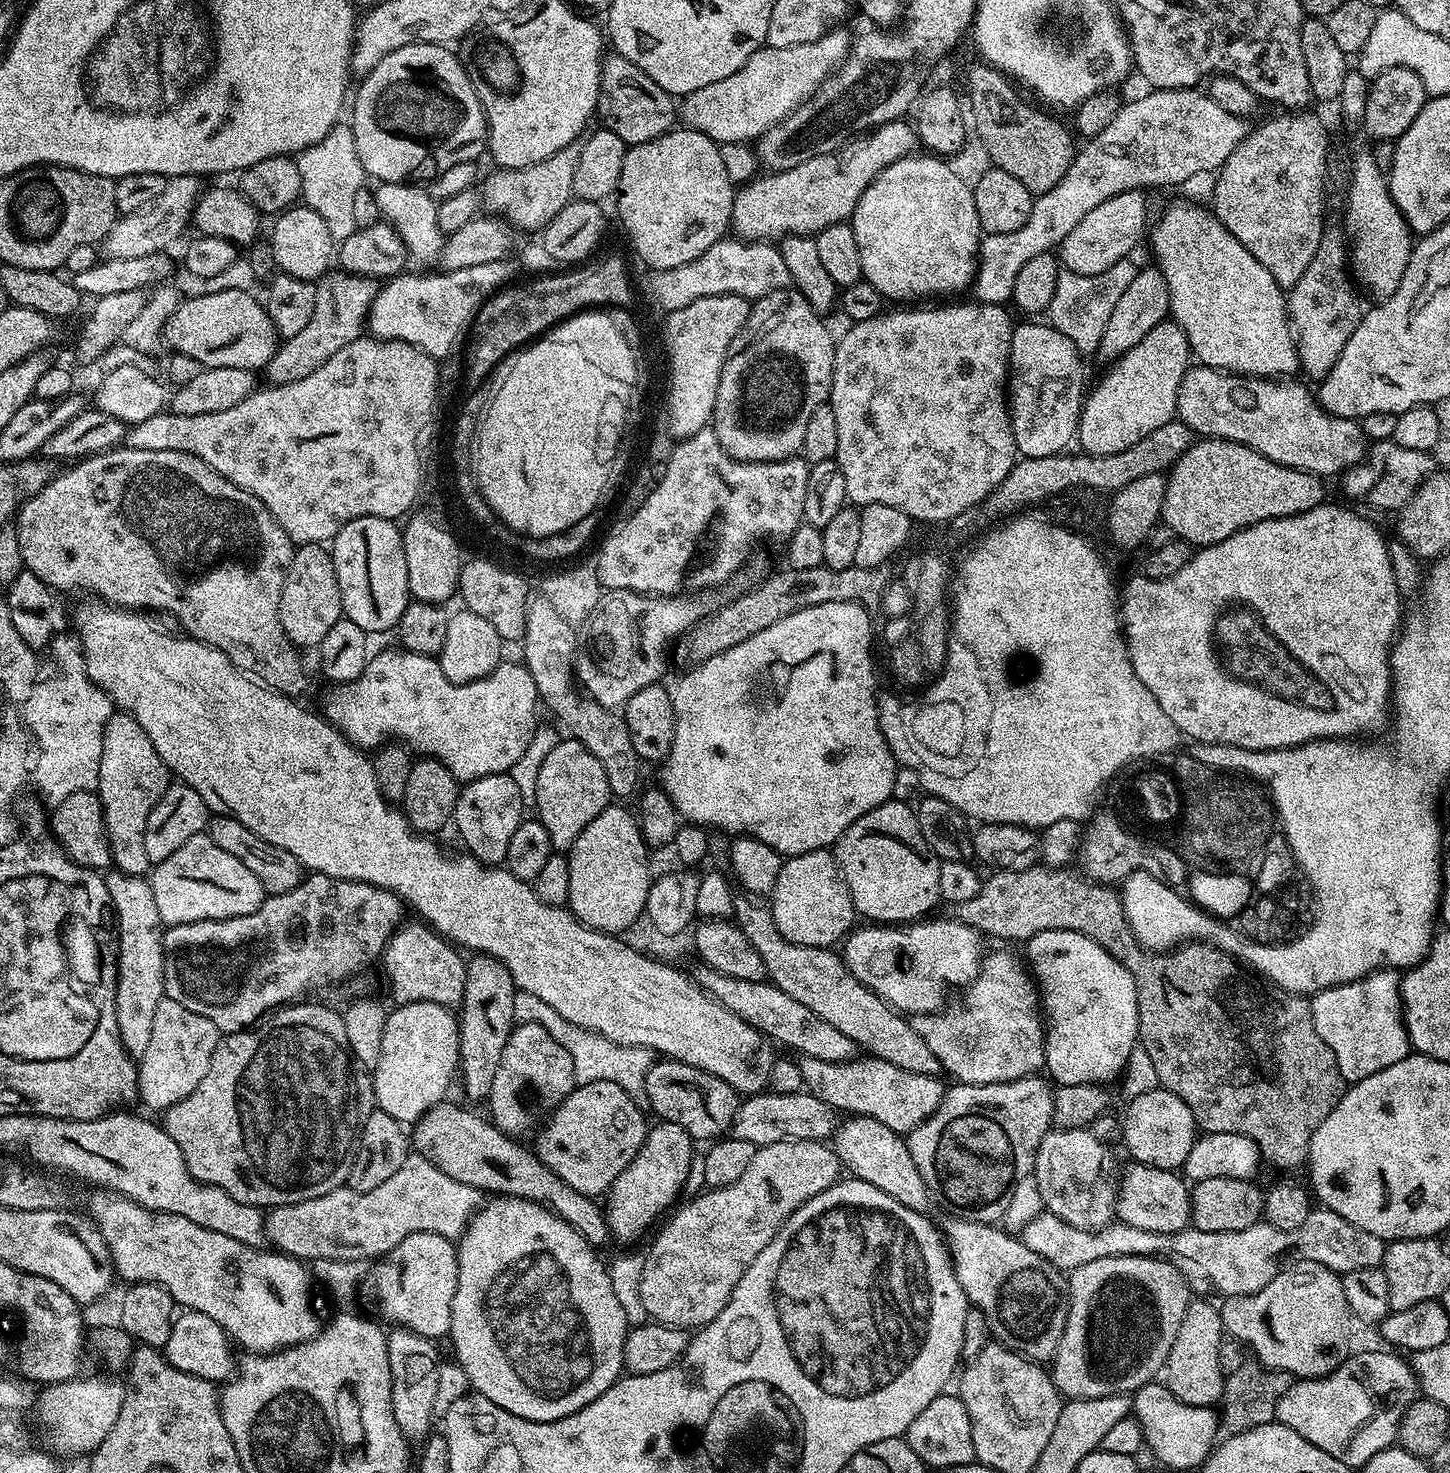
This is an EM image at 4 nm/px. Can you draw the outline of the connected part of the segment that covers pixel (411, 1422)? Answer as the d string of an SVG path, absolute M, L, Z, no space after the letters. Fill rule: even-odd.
M403 1326L393 1327L388 1332L390 1398L394 1420L409 1442L423 1441L433 1431L432 1415L436 1412L436 1399L440 1396L440 1352L436 1344L435 1339L419 1336Z

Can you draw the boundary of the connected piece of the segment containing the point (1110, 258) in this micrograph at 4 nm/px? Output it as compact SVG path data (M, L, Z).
M1143 191L1123 192L1114 194L1114 198L1106 198L1102 206L1094 206L1094 210L1090 210L1090 214L1086 214L1086 218L1082 218L1082 222L1078 222L1078 226L1074 226L1074 230L1070 230L1070 234L1066 234L1066 238L1060 244L1058 259L1063 271L1074 274L1102 274L1102 270L1110 270L1114 262L1129 259L1133 255L1131 252L1139 246L1143 236L1145 239L1150 228L1148 200L1144 196L1147 195Z

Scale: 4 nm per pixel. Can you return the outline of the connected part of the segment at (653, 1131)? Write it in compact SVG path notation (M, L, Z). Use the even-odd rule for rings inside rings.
M669 1120L656 1122L649 1127L648 1136L638 1154L618 1174L618 1178L606 1193L608 1230L620 1240L632 1240L675 1196L679 1197L687 1180L694 1141L682 1126Z

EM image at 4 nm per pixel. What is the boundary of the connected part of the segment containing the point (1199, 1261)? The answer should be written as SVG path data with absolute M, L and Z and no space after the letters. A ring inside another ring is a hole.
M1323 1206L1313 1207L1312 1213L1298 1226L1298 1230L1278 1230L1267 1222L1254 1226L1246 1226L1246 1230L1226 1230L1225 1232L1207 1232L1194 1227L1186 1227L1174 1234L1158 1234L1154 1230L1142 1230L1139 1226L1130 1226L1113 1222L1105 1228L1093 1230L1070 1226L1070 1222L1062 1222L1050 1211L1039 1212L1032 1216L1019 1229L1018 1238L1034 1254L1042 1254L1046 1262L1054 1262L1061 1270L1071 1270L1078 1266L1086 1266L1086 1262L1094 1262L1097 1258L1114 1258L1115 1256L1157 1256L1160 1260L1170 1262L1186 1278L1191 1291L1203 1294L1208 1298L1225 1296L1249 1296L1266 1287L1280 1270L1289 1262L1309 1260L1326 1266L1330 1271L1343 1274L1350 1270L1366 1270L1379 1268L1384 1262L1386 1241L1378 1238L1378 1234L1370 1234L1370 1230L1362 1230L1362 1226L1354 1226L1354 1222L1346 1222L1336 1212Z

